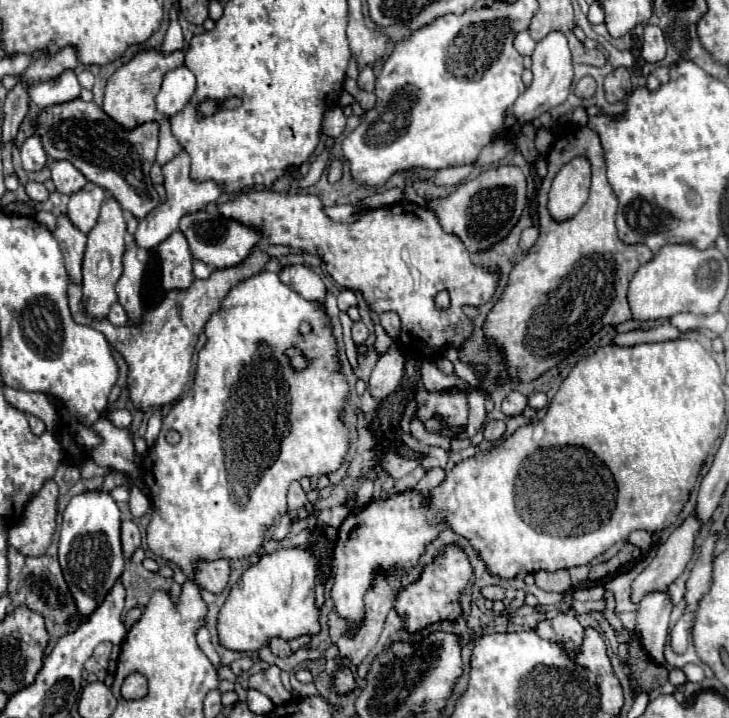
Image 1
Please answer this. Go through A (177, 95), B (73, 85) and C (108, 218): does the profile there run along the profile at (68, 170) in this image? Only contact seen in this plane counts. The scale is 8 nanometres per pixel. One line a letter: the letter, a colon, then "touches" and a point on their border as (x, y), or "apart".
A: apart
B: apart
C: apart

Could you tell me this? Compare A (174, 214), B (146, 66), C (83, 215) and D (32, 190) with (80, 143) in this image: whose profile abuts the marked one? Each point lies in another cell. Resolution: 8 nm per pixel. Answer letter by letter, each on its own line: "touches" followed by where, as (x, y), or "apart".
A: touches (149, 212)
B: touches (122, 125)
C: touches (99, 186)
D: apart

